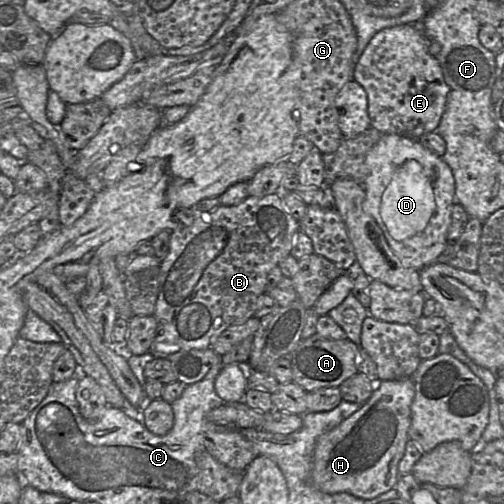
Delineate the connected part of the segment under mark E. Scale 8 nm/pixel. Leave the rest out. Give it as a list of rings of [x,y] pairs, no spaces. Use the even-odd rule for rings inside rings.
[[[410,24],[377,32],[355,63],[353,80],[367,93],[370,125],[382,134],[419,139],[436,131],[447,104],[449,86],[439,61],[429,51],[430,40]]]

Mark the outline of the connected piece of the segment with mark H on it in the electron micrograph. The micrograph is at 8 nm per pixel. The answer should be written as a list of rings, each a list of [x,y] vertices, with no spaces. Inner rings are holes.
[[[411,377],[381,381],[360,409],[317,439],[311,472],[313,485],[327,494],[349,493],[363,500],[393,489],[400,476],[398,463],[409,439],[414,396]]]

